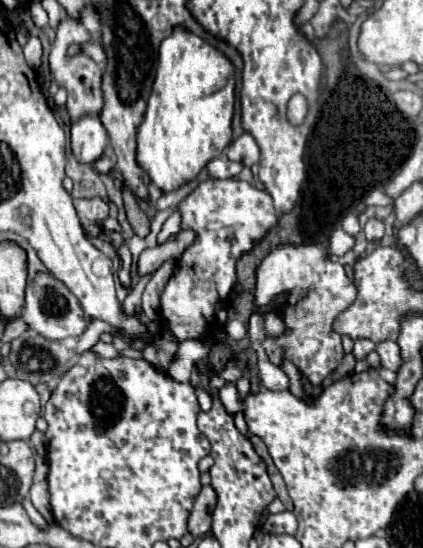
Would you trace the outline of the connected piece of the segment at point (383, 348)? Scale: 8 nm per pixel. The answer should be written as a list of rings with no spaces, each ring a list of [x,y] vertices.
[[[385,340],[385,342],[379,342],[377,344],[377,354],[381,358],[381,366],[383,368],[389,368],[393,372],[397,372],[403,364],[403,358],[401,358],[401,348],[397,342],[393,340]]]

